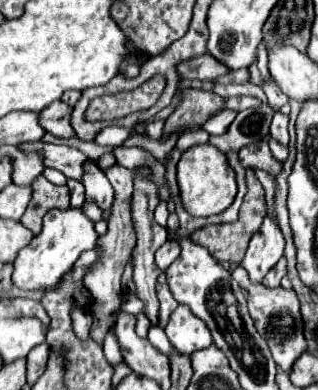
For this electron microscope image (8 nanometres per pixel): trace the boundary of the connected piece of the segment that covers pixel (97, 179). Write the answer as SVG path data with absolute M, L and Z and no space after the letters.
M95 161L85 163L83 185L85 185L85 191L87 191L85 193L87 201L95 201L105 213L103 219L109 221L109 205L113 205L113 187L109 185L109 181L101 173L101 169L95 165Z

